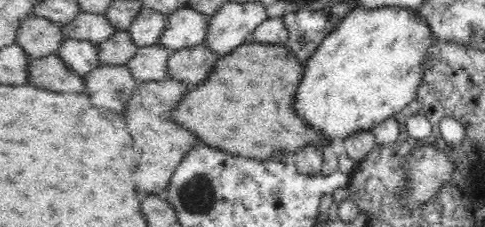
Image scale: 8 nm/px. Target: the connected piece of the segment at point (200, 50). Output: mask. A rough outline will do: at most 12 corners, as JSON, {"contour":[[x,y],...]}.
{"contour":[[205,42],[170,54],[167,77],[194,87],[220,57]]}

